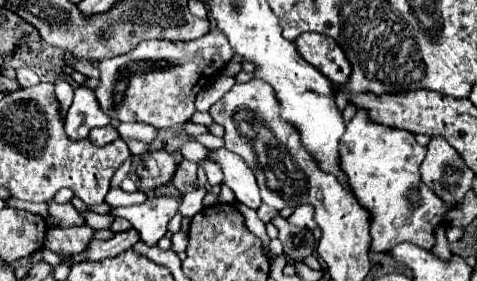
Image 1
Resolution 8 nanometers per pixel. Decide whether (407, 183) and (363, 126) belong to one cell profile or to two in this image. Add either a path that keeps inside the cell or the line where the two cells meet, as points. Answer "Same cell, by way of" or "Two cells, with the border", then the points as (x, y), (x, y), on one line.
Same cell, by way of (362, 160)

